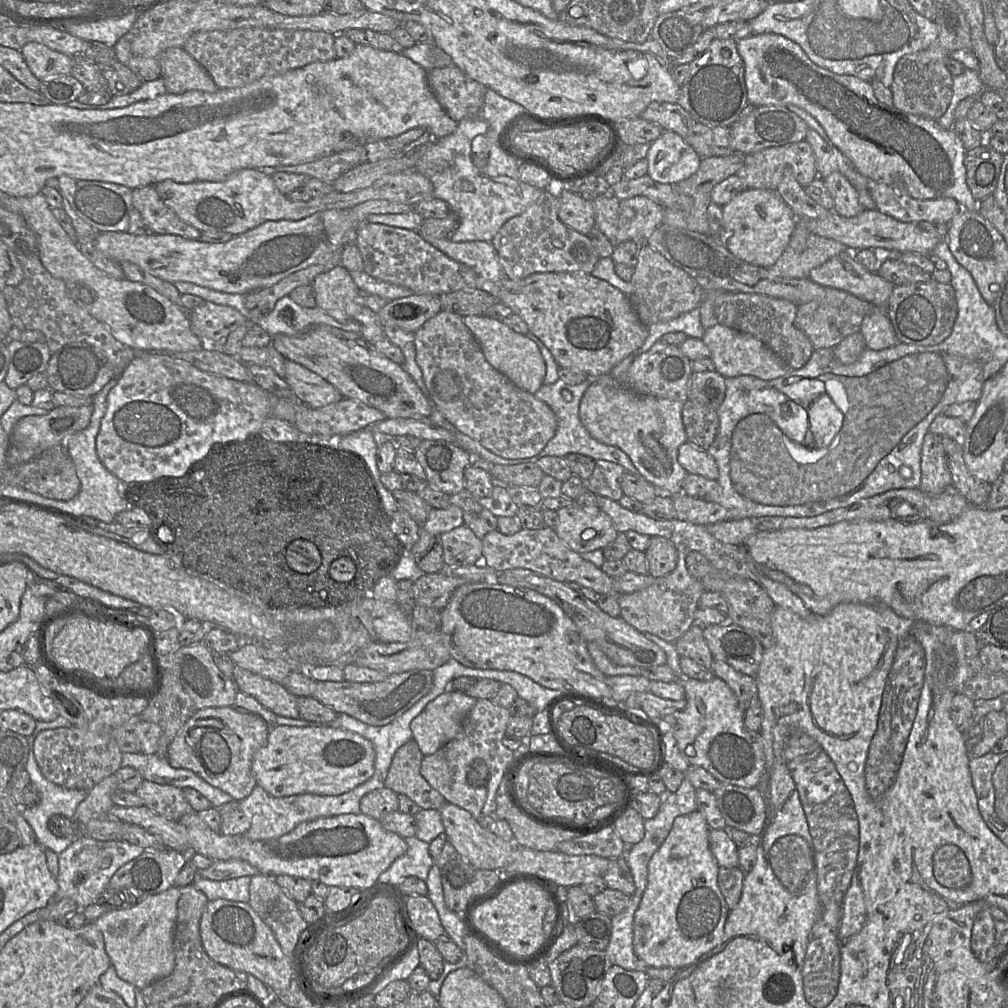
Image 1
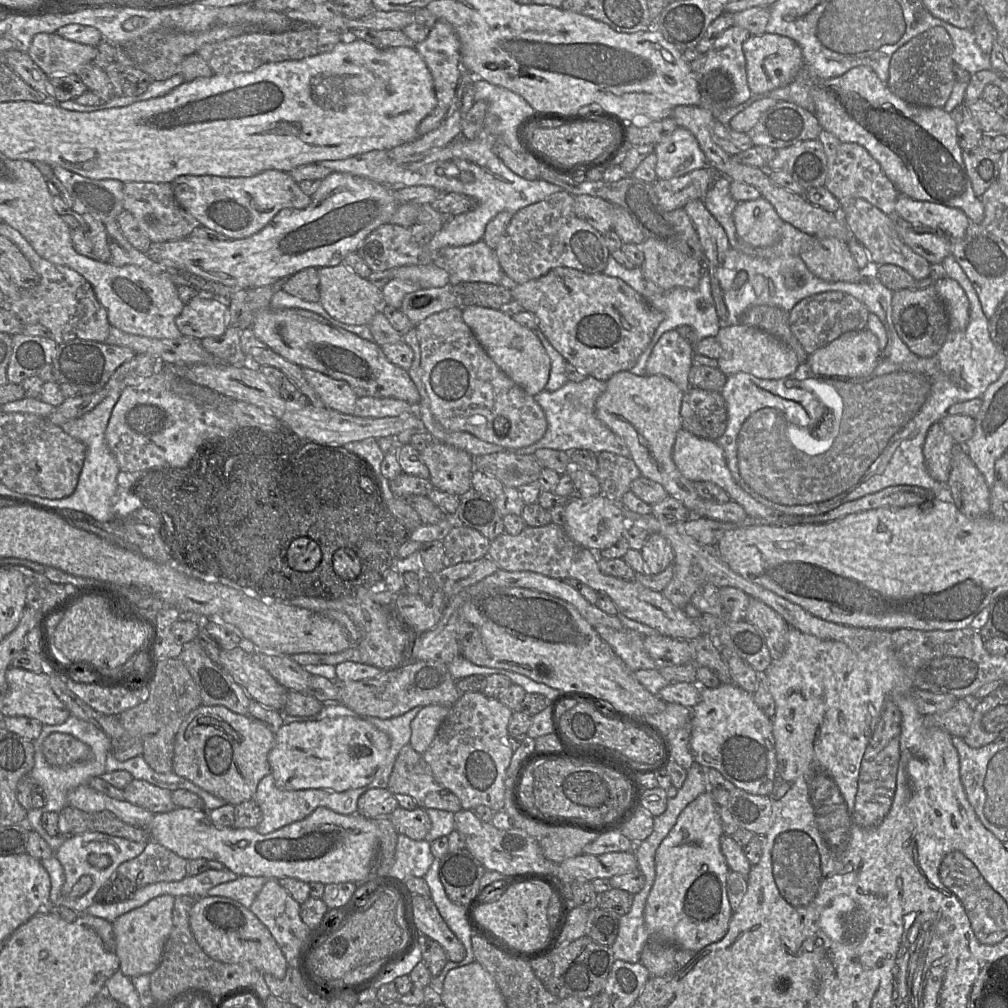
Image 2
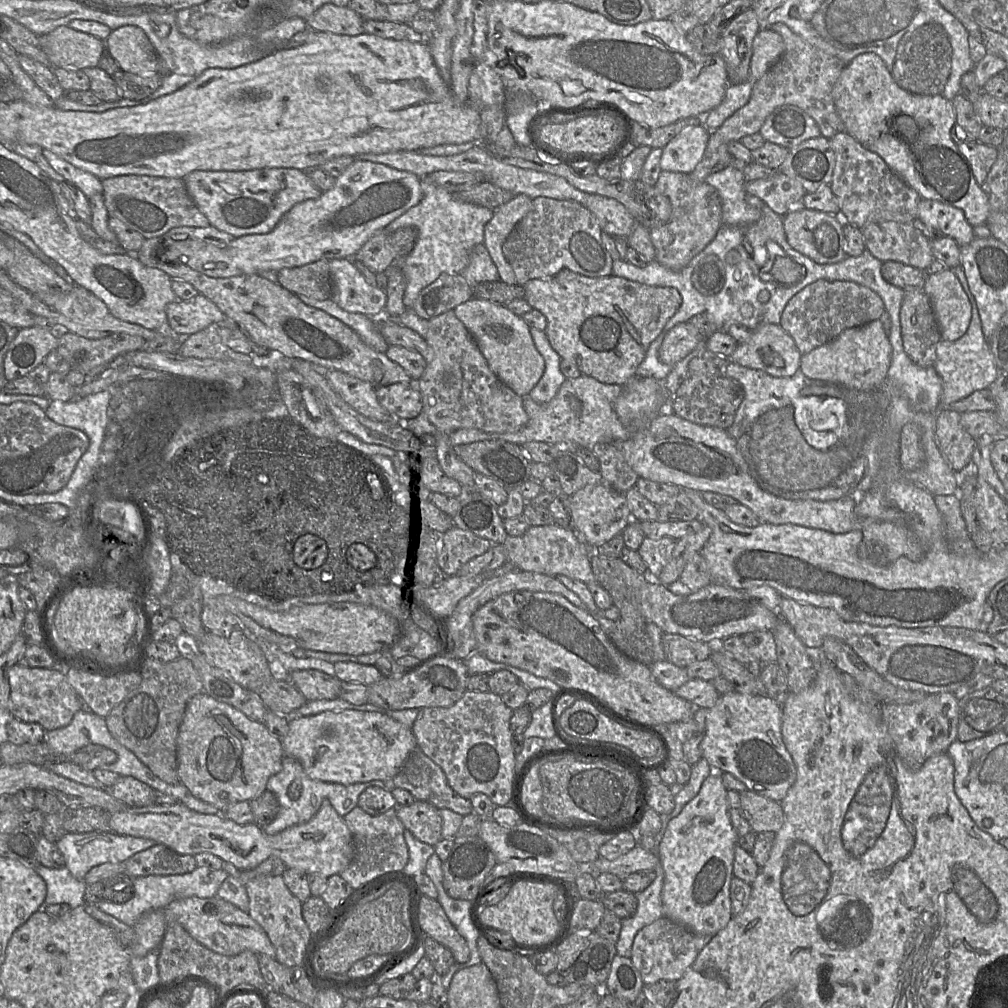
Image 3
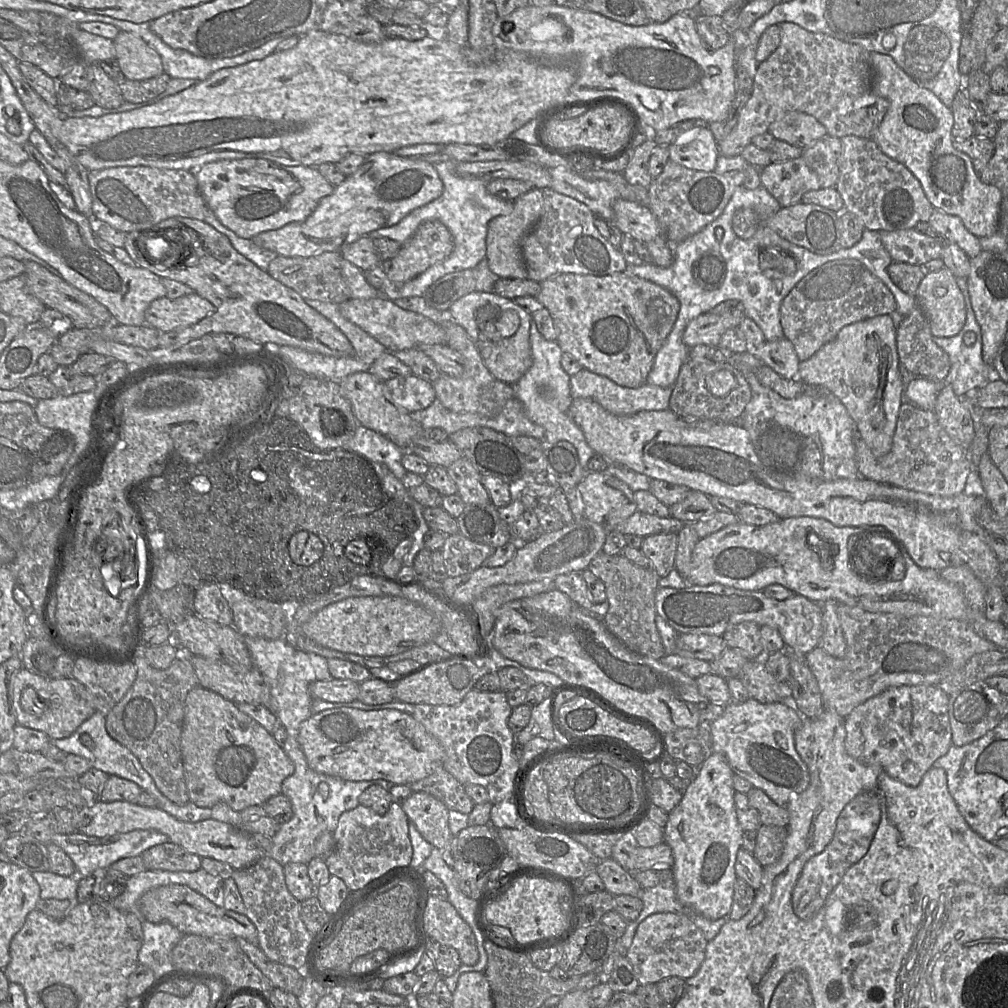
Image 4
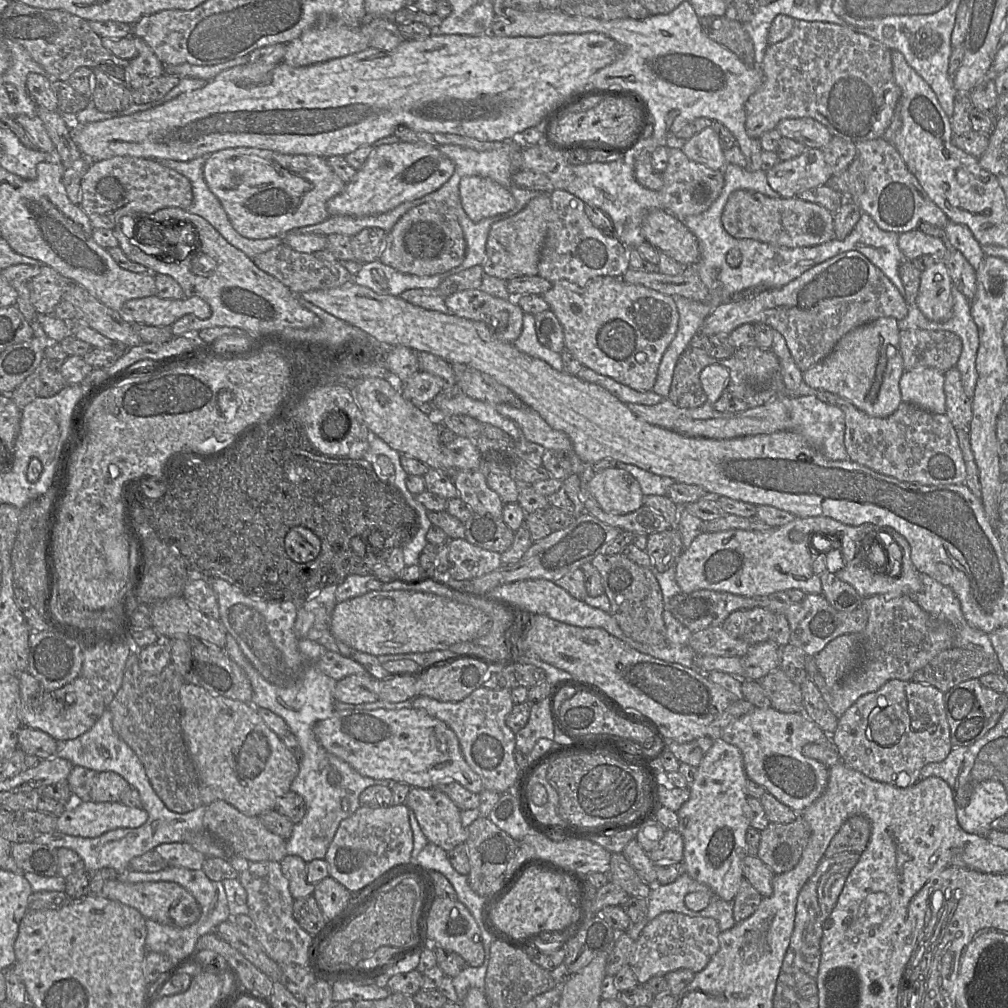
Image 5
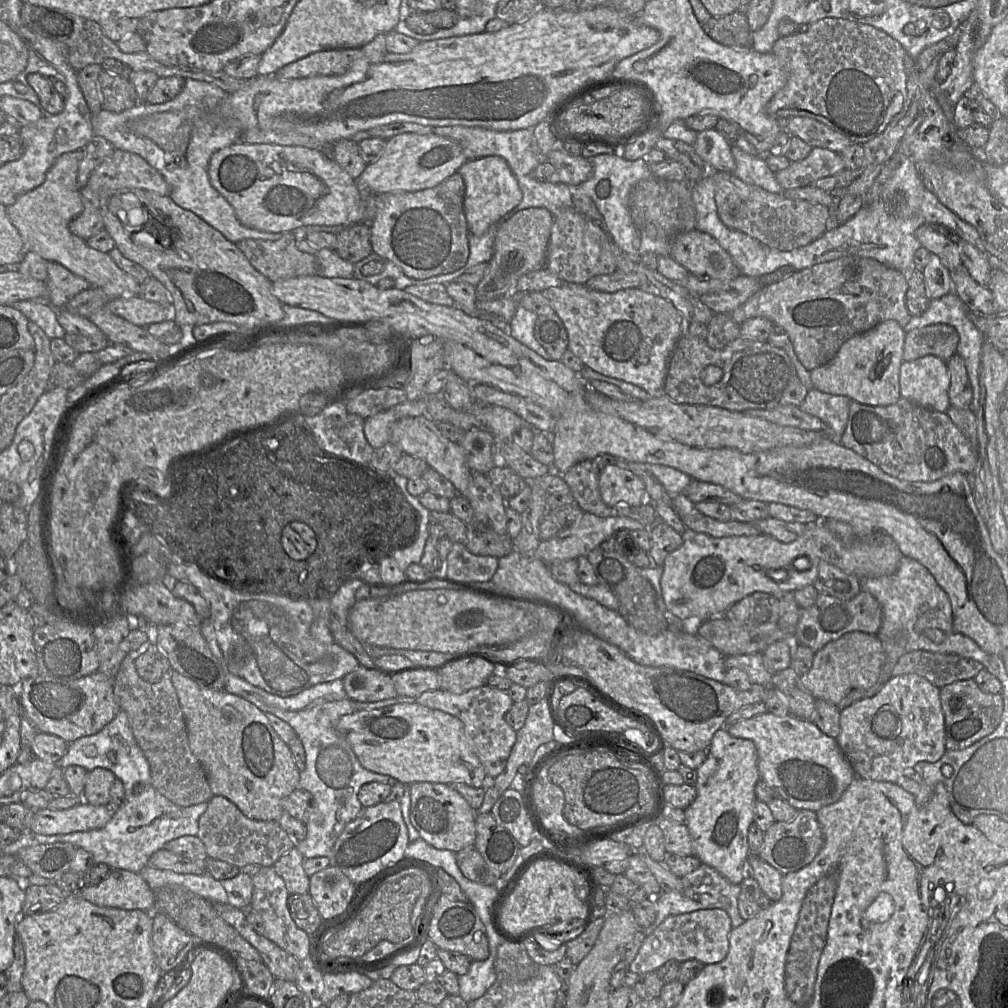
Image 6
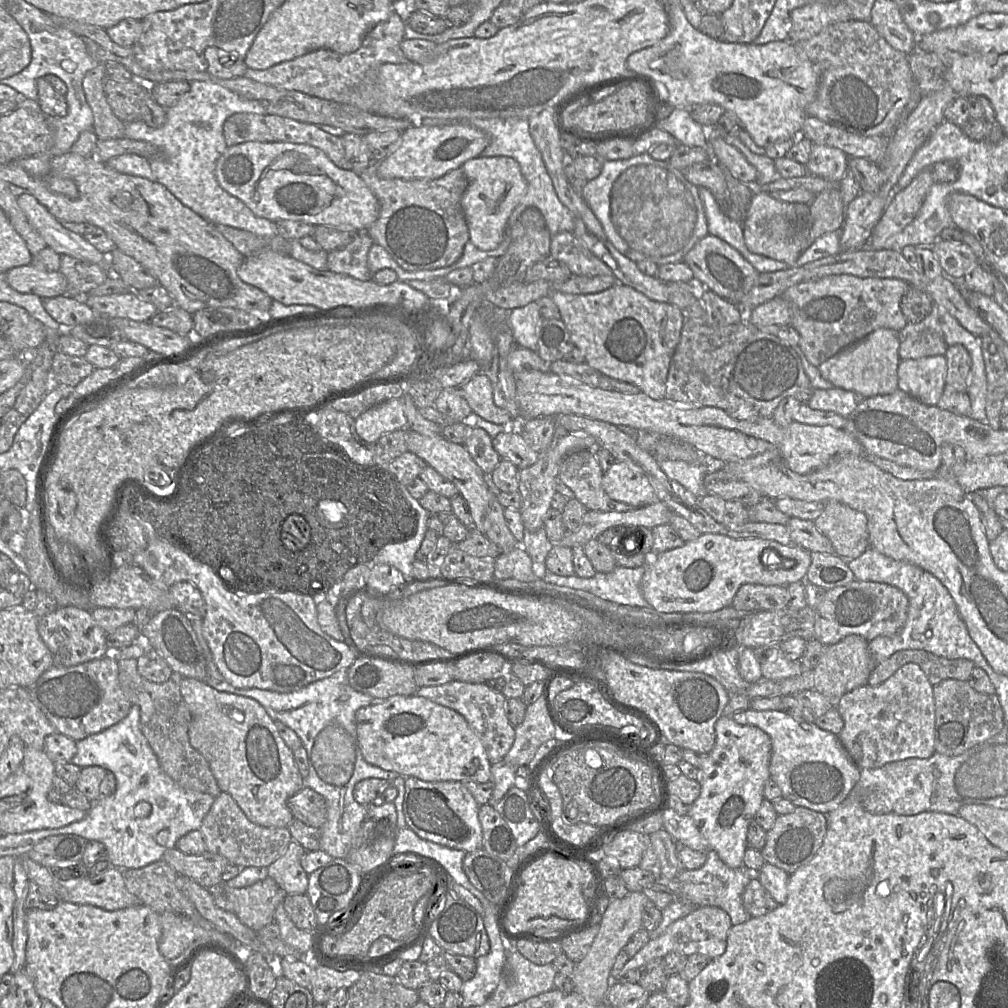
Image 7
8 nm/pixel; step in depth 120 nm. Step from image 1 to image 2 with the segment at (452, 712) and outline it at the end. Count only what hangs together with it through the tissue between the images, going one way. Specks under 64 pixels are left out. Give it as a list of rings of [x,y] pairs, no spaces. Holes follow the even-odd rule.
[[[428,705],[414,717],[409,744],[416,752],[423,754],[428,749],[450,709],[448,706]]]

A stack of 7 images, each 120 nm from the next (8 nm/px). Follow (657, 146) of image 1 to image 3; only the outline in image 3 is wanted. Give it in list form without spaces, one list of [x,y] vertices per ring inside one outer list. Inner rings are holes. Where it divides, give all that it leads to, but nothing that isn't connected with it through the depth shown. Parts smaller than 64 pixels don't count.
[[[703,124],[684,127],[663,147],[661,170],[691,173],[702,160],[709,137],[710,131]]]

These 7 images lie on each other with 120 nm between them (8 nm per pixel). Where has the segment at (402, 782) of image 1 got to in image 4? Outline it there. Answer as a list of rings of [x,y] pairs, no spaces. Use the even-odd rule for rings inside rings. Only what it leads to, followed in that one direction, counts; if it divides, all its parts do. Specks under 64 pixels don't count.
[[[438,767],[427,777],[408,784],[413,792],[426,792],[440,800],[449,810],[469,815],[475,803],[462,785],[443,767]]]

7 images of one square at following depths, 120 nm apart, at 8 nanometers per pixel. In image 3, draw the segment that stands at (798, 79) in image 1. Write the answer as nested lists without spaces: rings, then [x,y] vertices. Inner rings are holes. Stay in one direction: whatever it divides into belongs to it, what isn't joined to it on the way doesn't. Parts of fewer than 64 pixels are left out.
[[[762,28],[756,34],[752,44],[749,80],[752,83],[759,80],[779,61],[785,51],[784,41],[771,28]],[[874,53],[861,54],[845,66],[832,96],[845,132],[866,149],[878,154],[921,199],[936,200],[961,209],[972,227],[985,225],[989,214],[988,196],[976,182],[970,163],[951,138],[951,129],[956,123],[951,101],[942,95],[917,95],[902,89],[894,81],[883,60]]]

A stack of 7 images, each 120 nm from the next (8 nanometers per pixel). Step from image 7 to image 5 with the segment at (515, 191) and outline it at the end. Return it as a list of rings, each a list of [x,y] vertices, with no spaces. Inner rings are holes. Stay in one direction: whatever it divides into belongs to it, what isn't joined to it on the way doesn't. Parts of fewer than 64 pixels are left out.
[[[463,177],[460,180],[459,192],[462,207],[473,222],[506,213],[516,204],[506,188],[485,177]]]

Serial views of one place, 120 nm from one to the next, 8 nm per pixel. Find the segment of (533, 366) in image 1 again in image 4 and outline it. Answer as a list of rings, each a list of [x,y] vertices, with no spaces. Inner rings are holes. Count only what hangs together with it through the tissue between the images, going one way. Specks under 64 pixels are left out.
[[[474,291],[455,301],[450,306],[449,312],[451,320],[466,330],[480,352],[485,366],[496,379],[514,385],[531,367],[533,362],[530,345],[532,314],[516,304],[514,300],[493,292]],[[505,310],[516,311],[520,325],[515,334],[503,338],[496,328],[496,321]]]

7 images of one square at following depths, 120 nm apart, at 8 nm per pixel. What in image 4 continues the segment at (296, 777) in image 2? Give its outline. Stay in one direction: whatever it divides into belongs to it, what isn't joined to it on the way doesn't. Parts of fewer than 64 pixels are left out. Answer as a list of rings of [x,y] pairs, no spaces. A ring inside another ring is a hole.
[[[340,707],[313,714],[299,729],[298,741],[309,767],[350,781],[387,780],[408,785],[442,766],[443,750],[413,715],[398,710],[365,711]]]

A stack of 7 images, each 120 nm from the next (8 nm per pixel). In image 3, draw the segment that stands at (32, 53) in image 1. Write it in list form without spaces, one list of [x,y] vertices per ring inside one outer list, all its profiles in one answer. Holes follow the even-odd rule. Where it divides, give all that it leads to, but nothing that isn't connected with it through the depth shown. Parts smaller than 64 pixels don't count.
[[[66,25],[40,36],[40,47],[52,68],[78,70],[98,67],[106,52],[105,41]]]

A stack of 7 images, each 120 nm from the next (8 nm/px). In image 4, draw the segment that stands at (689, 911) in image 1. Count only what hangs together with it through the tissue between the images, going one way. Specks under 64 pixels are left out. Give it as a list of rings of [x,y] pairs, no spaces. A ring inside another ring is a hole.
[[[713,752],[700,766],[698,775],[689,783],[679,804],[668,813],[664,842],[672,849],[672,872],[676,896],[682,905],[689,906],[707,919],[728,916],[733,902],[736,881],[735,861],[742,845],[743,830],[737,819],[733,787],[734,772],[724,755]]]

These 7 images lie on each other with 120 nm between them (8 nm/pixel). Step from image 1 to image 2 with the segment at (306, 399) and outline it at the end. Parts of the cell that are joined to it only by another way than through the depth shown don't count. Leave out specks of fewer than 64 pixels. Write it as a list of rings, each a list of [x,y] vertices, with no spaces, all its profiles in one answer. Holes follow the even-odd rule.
[[[302,367],[302,373],[325,407],[338,413],[354,413],[358,396],[347,382],[307,367]]]

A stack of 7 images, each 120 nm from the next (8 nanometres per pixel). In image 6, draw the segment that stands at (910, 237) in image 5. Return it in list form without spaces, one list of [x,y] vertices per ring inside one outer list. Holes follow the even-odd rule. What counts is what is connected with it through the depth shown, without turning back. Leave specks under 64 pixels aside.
[[[929,225],[920,226],[914,234],[921,247],[938,256],[941,263],[949,271],[962,266],[959,247],[955,238],[938,234],[932,231]]]

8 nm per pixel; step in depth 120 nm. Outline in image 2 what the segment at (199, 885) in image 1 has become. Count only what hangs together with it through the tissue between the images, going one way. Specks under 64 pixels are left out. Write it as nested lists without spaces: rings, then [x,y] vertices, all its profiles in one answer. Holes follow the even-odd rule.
[[[238,876],[236,880],[211,888],[207,896],[228,897],[250,908],[268,878],[259,876]]]

